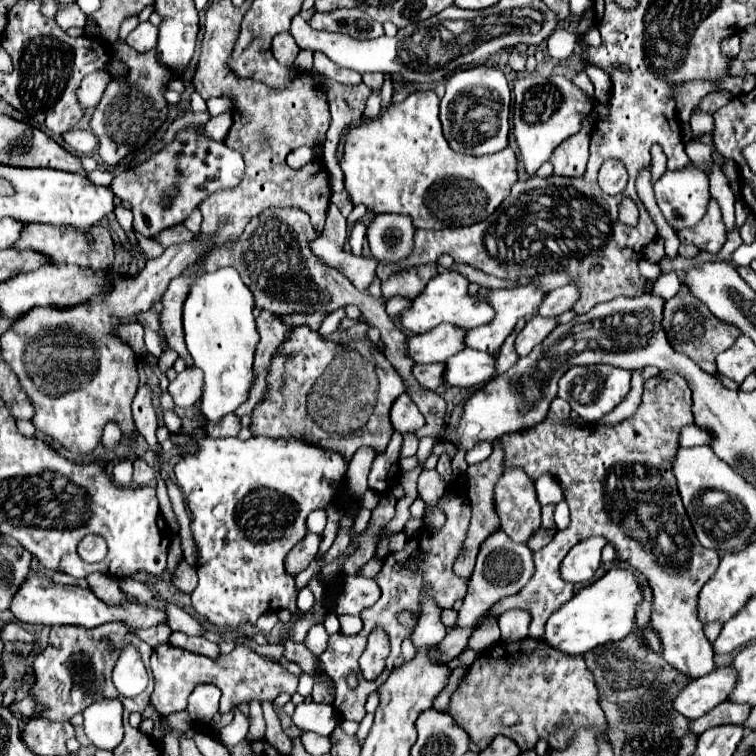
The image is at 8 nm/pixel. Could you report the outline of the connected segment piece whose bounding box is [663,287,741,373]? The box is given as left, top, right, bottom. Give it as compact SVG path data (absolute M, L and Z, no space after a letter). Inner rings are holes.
M681 287L681 291L669 299L665 303L665 311L663 311L663 327L665 327L665 333L667 333L667 339L669 343L673 345L673 349L689 355L703 371L707 373L715 373L717 367L715 367L715 357L719 353L723 353L725 349L729 349L735 339L741 335L739 329L731 327L731 325L725 325L721 323L717 317L711 315L711 311L701 305L689 291L687 287Z

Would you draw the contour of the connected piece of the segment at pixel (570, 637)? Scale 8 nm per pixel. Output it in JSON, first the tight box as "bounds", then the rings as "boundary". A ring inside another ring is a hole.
{"bounds":[545,567,643,655],"boundary":[[[611,567],[601,579],[579,589],[573,599],[569,599],[569,603],[549,617],[545,639],[551,647],[569,655],[581,655],[597,645],[625,639],[633,631],[635,613],[641,603],[643,587],[639,585],[635,573],[631,569]]]}

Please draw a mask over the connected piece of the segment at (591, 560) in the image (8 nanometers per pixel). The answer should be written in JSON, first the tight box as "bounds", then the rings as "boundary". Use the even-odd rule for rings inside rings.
{"bounds":[561,535,607,583],"boundary":[[[599,535],[577,543],[561,561],[561,577],[569,583],[589,581],[601,565],[601,551],[607,541]]]}

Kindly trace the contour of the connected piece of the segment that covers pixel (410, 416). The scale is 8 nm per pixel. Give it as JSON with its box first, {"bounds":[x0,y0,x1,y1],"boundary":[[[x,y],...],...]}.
{"bounds":[391,395,425,433],"boundary":[[[399,395],[391,407],[391,423],[395,431],[407,433],[407,431],[417,431],[425,425],[425,419],[421,411],[417,411],[417,405],[409,399],[409,395]]]}

